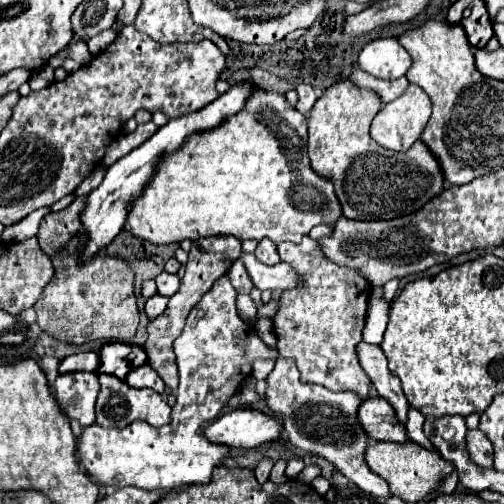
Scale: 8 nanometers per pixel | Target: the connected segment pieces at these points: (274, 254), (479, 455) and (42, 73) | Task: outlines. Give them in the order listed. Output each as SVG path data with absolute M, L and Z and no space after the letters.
M263 238L258 242L258 248L256 248L256 258L264 264L273 266L280 262L280 257L277 250L277 245L270 239Z
M470 430L466 438L472 462L480 468L492 468L492 442L480 430Z
M46 65L39 71L32 73L28 84L32 91L40 91L54 80L54 69Z

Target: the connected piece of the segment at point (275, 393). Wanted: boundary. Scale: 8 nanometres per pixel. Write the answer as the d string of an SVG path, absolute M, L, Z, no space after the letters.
M278 358L274 370L266 378L266 406L270 412L282 420L286 438L300 450L316 454L330 464L334 464L348 480L352 480L360 490L372 496L390 496L384 478L368 470L364 452L368 446L368 434L358 420L358 408L362 404L356 392L332 392L320 384L310 384L300 380L300 372L292 358Z

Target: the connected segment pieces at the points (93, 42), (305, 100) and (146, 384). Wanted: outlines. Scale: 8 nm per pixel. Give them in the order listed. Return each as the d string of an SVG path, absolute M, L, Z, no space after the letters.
M110 28L108 30L105 30L104 32L101 32L100 34L97 34L96 36L92 37L89 41L87 41L87 45L89 48L89 51L93 55L98 55L99 53L106 50L106 48L114 42L117 35L113 28Z
M298 84L296 86L296 92L298 92L298 102L294 108L298 108L300 114L308 116L308 112L312 110L314 102L316 102L316 94L314 94L314 88L310 84Z
M142 364L140 368L132 370L132 372L126 376L126 382L128 382L128 386L132 386L132 388L152 388L152 390L156 390L158 394L164 394L164 390L166 390L162 378L160 378L160 376L156 374L156 370L150 368L148 364Z

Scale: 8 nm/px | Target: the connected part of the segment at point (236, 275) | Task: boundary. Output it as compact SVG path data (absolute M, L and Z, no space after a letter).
M236 260L236 262L234 262L232 270L228 272L228 278L230 278L230 282L232 282L232 286L236 288L238 294L248 294L248 292L254 288L242 260Z

